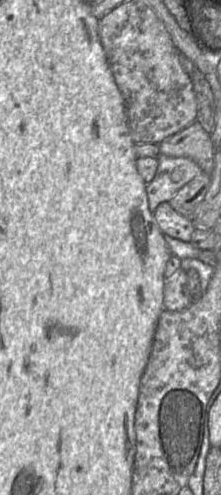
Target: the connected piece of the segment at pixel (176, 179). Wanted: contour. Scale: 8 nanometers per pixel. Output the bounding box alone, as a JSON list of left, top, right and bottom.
[146,154,202,214]

